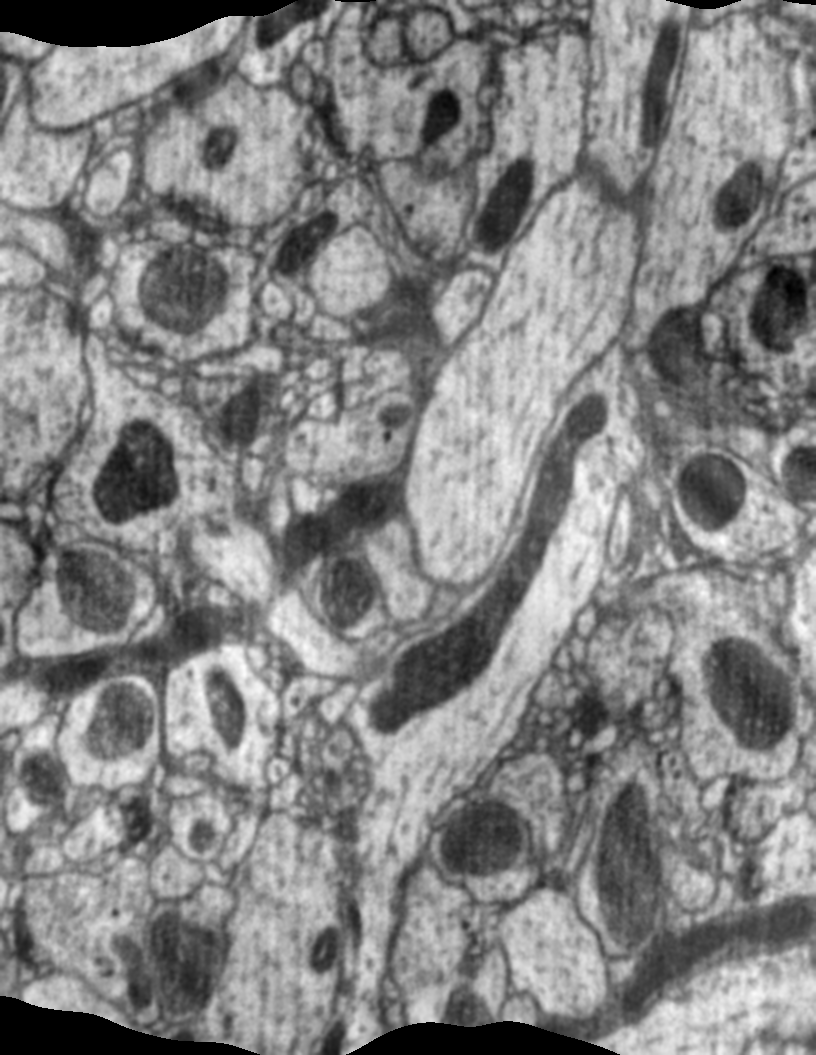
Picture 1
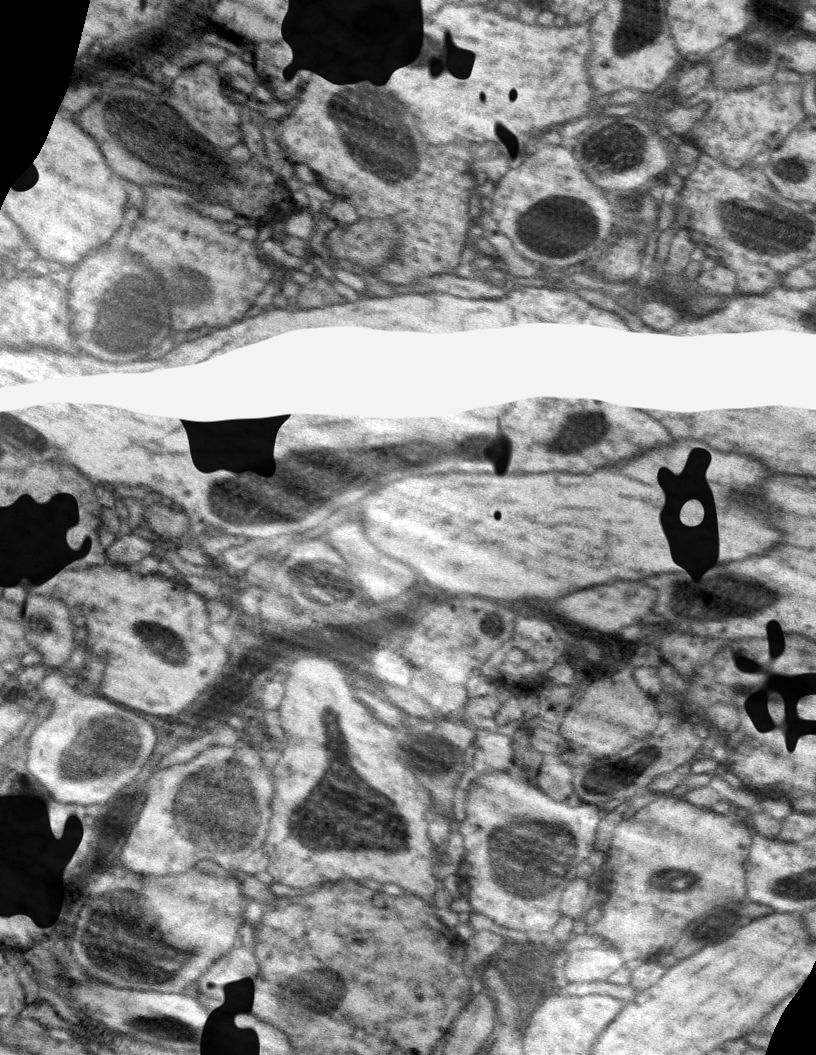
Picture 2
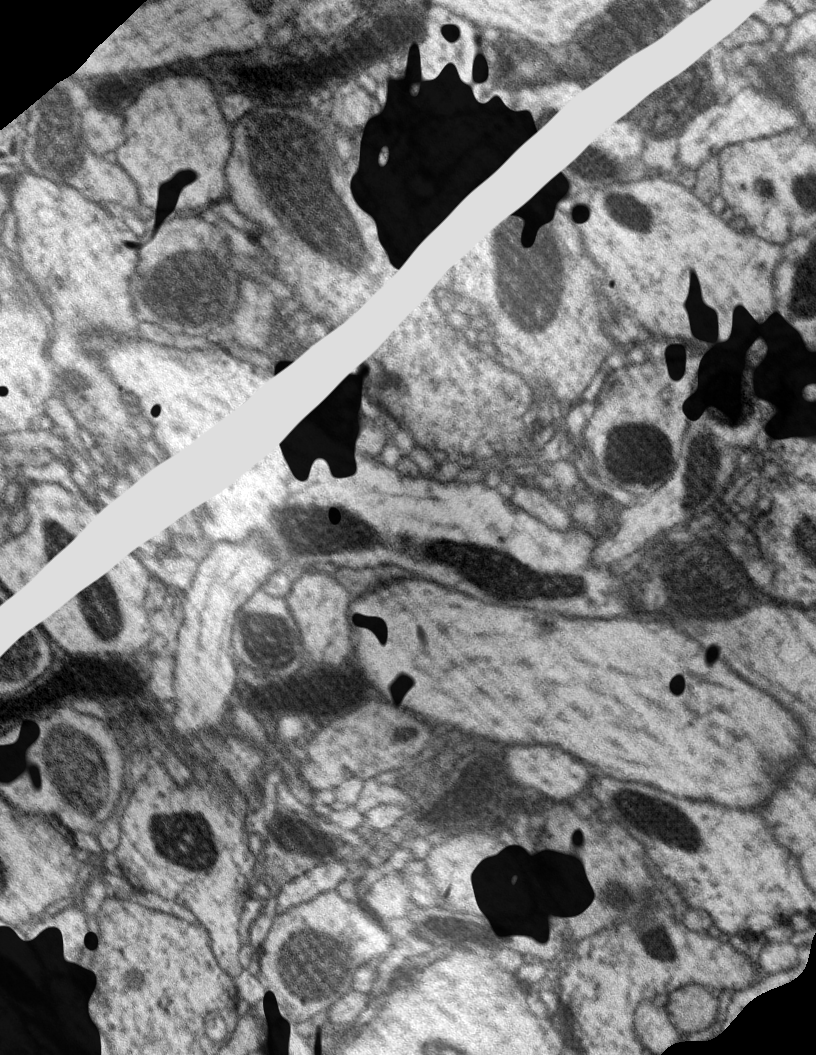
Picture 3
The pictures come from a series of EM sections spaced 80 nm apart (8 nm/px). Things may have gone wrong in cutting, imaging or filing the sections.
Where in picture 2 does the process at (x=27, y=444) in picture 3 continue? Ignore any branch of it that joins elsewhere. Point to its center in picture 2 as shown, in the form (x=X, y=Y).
(x=129, y=549)

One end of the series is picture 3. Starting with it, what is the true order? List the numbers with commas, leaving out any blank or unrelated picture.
3, 1, 2

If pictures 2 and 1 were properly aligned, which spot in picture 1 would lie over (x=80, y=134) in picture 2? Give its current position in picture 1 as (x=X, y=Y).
(x=593, y=957)

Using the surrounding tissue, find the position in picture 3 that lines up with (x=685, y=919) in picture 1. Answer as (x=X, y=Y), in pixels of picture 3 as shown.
(x=320, y=100)

